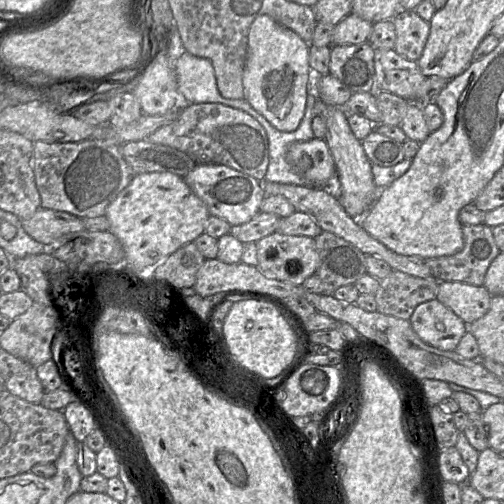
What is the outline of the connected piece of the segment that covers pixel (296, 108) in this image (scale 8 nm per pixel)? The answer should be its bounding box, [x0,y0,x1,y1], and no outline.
[243,15,313,131]

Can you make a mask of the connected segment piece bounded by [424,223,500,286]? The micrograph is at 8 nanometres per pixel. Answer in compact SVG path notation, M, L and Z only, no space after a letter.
M486 224L462 225L464 246L450 256L427 258L425 264L438 281L457 281L483 286L491 262L500 253L492 227Z

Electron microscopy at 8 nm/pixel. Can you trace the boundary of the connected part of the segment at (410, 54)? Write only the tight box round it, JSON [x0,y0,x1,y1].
[393,10,429,62]

